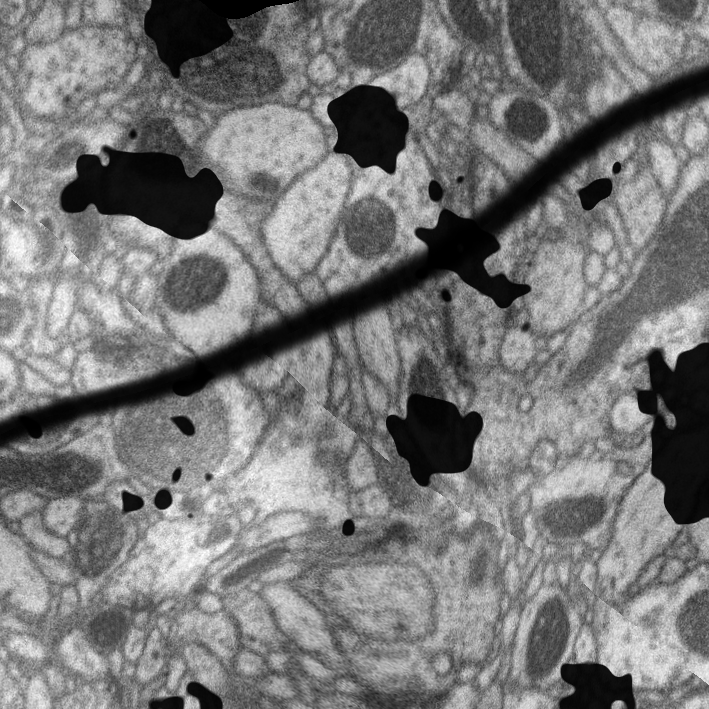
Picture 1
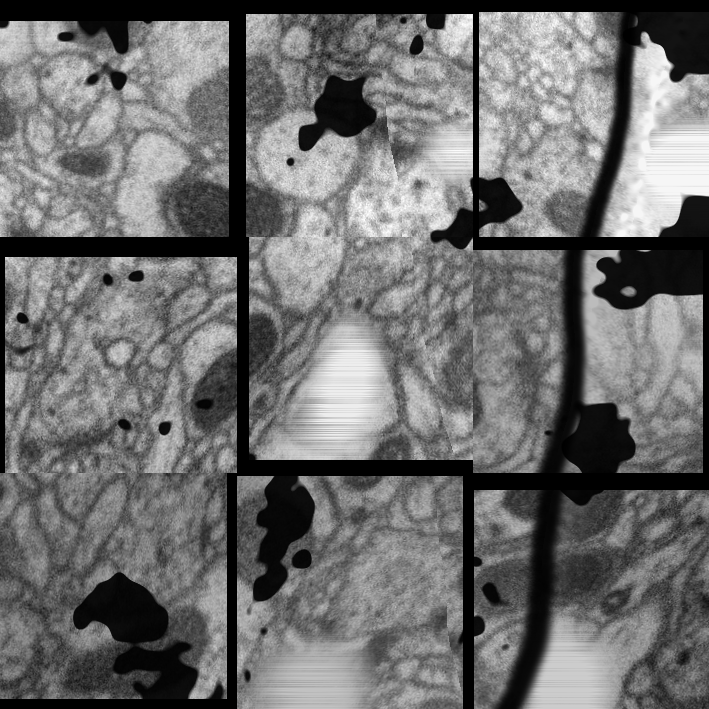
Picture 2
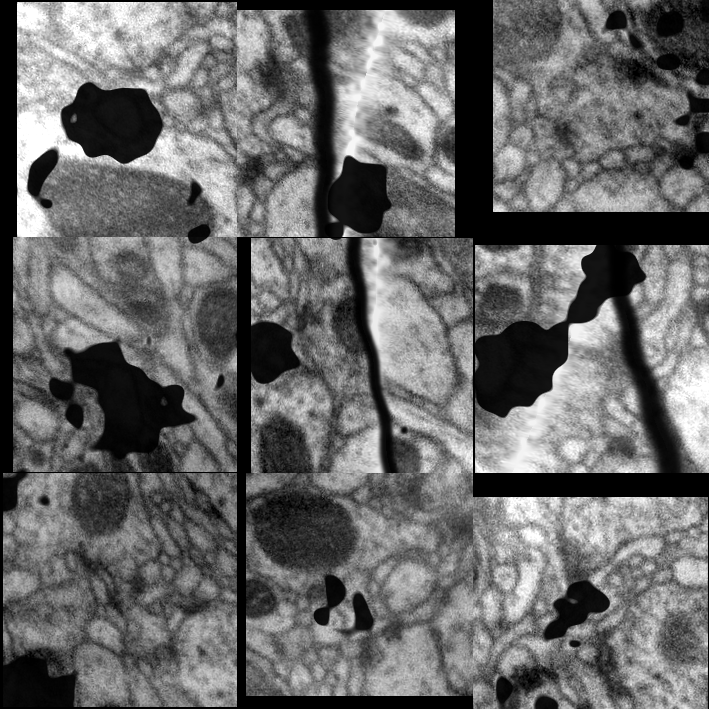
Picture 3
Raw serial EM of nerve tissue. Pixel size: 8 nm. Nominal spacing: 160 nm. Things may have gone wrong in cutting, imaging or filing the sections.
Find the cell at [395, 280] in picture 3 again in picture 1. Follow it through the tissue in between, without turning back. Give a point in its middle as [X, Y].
[300, 231]

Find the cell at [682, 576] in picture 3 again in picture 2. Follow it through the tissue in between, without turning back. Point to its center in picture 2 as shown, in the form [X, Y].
[461, 23]

